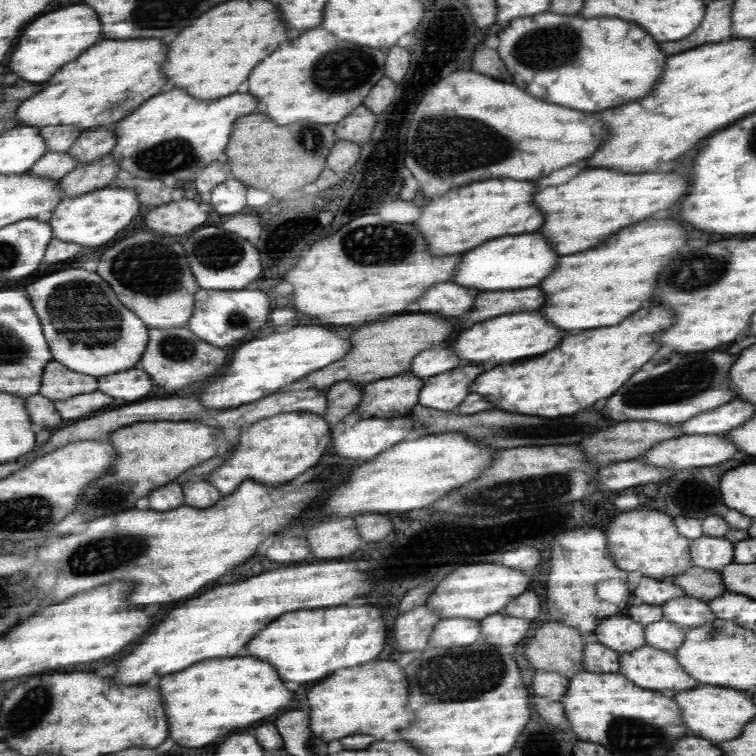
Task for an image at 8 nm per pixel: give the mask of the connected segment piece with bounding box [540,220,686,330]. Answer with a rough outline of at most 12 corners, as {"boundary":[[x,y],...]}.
{"boundary":[[646,220],[562,256],[540,312],[620,324],[650,300],[684,224]]}

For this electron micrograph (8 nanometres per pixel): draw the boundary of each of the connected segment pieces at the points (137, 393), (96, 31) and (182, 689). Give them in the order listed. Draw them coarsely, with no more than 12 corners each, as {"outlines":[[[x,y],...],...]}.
{"outlines":[[[124,370],[98,378],[102,392],[128,402],[152,390],[144,370]],[[90,6],[38,18],[8,70],[46,82],[100,40]],[[218,658],[166,674],[170,738],[200,748],[286,708],[274,666]]]}

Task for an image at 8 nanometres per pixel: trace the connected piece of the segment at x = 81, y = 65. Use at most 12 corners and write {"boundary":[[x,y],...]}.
{"boundary":[[102,40],[16,110],[20,126],[115,124],[166,88],[166,44]]}

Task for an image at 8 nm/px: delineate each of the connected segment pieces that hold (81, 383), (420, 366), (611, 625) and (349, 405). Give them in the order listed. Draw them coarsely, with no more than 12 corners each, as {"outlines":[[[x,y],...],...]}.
{"outlines":[[[46,366],[42,396],[64,400],[96,390],[96,378]],[[448,348],[418,354],[418,378],[430,378],[456,368],[460,360]],[[606,618],[594,636],[620,654],[648,644],[645,626]],[[338,382],[325,390],[324,418],[342,422],[360,403],[362,384]]]}

